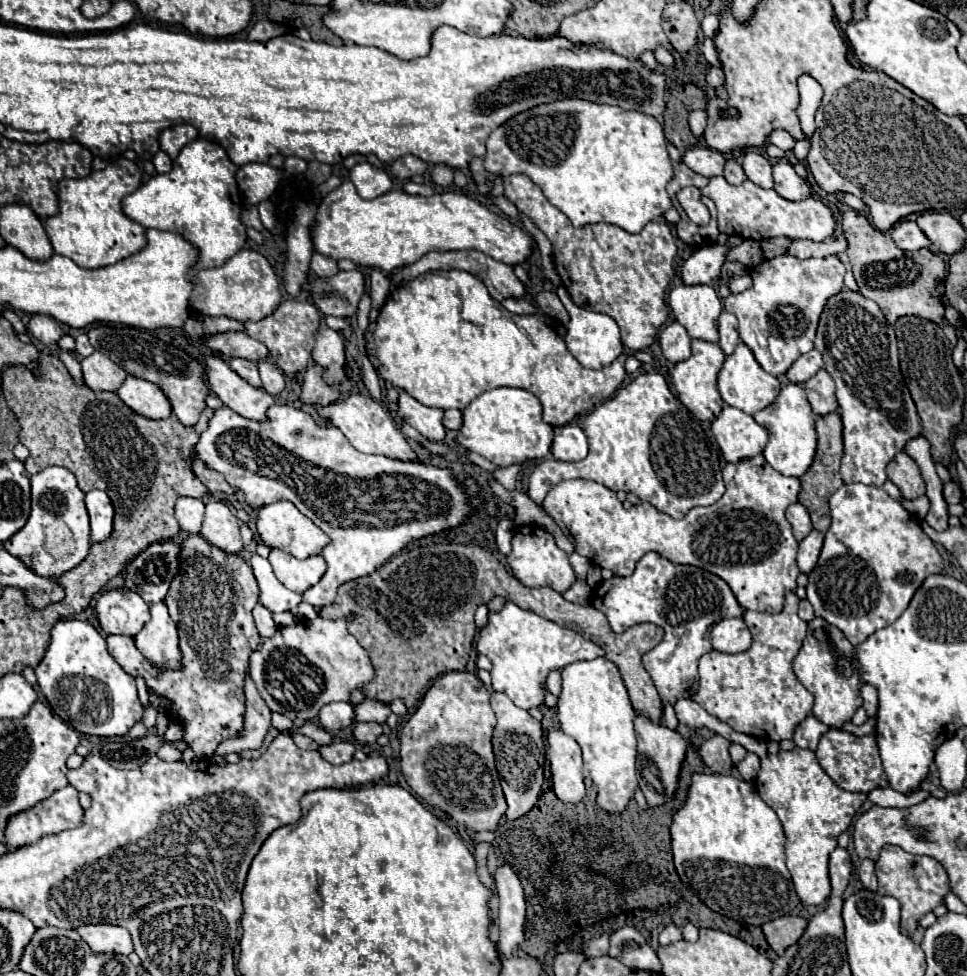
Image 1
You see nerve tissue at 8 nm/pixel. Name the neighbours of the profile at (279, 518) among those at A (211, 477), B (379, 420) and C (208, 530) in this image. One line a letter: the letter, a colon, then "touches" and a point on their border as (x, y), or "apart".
A: apart
B: apart
C: apart

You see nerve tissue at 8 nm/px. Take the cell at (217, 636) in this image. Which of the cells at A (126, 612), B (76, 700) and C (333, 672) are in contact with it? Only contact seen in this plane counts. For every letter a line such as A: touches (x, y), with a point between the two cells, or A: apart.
A: touches (121, 634)
B: touches (116, 660)
C: touches (251, 653)

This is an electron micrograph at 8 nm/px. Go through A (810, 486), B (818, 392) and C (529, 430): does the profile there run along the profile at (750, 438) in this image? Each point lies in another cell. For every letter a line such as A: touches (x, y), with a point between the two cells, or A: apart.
A: apart
B: apart
C: apart

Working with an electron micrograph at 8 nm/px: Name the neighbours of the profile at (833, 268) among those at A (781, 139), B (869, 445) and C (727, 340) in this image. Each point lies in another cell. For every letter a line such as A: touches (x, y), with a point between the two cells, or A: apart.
A: apart
B: touches (821, 315)
C: touches (737, 320)

